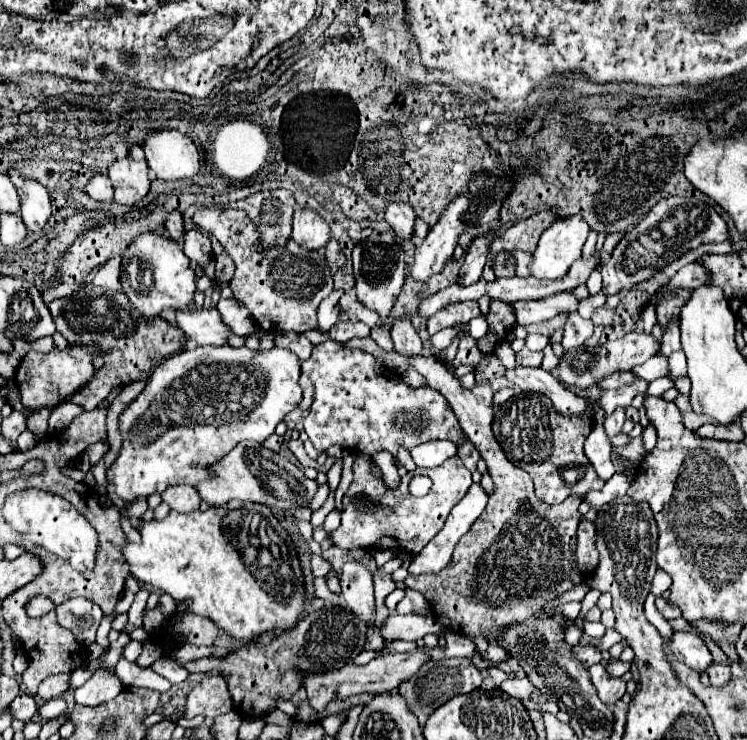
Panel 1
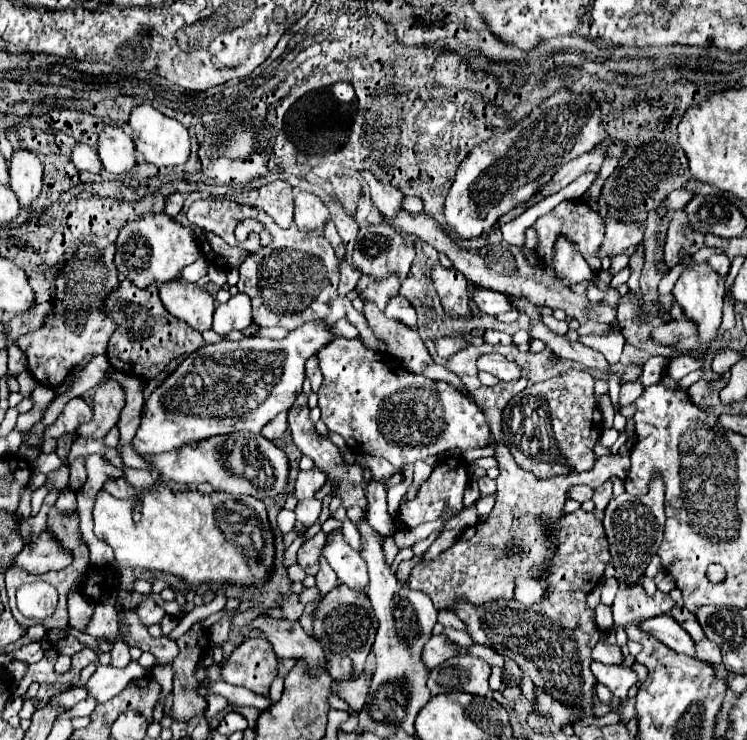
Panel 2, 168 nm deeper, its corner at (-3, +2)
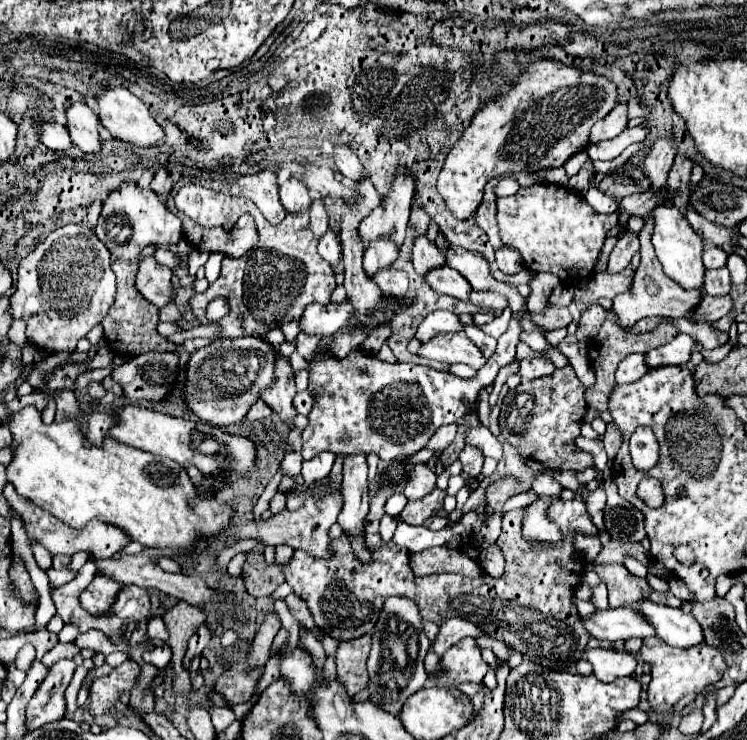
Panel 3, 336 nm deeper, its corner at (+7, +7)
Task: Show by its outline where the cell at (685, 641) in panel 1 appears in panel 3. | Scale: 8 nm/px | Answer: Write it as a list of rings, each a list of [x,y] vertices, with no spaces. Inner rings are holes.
[[[631,606],[617,610],[597,610],[591,620],[583,620],[587,632],[599,640],[627,640],[627,638],[649,638],[657,636],[653,626]]]

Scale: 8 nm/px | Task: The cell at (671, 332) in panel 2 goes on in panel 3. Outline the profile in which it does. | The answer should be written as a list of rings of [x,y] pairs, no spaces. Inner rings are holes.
[[[705,294],[701,298],[701,304],[697,304],[697,308],[693,308],[693,312],[689,312],[689,318],[693,322],[715,322],[719,318],[723,318],[729,310],[731,310],[731,296],[709,296]]]

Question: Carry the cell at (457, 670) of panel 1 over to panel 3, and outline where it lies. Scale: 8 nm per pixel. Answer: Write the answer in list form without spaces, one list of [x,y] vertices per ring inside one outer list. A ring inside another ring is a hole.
[[[463,638],[451,650],[441,656],[441,670],[431,676],[435,686],[457,688],[465,682],[481,682],[487,674],[487,662],[481,658],[481,650],[475,644],[475,638]]]

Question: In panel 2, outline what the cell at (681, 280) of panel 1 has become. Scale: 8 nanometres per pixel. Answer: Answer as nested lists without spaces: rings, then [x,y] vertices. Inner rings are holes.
[[[713,255],[713,257],[709,259],[709,263],[711,263],[711,267],[715,267],[715,271],[717,271],[721,277],[725,277],[725,275],[729,273],[731,261],[727,259],[727,255]]]

